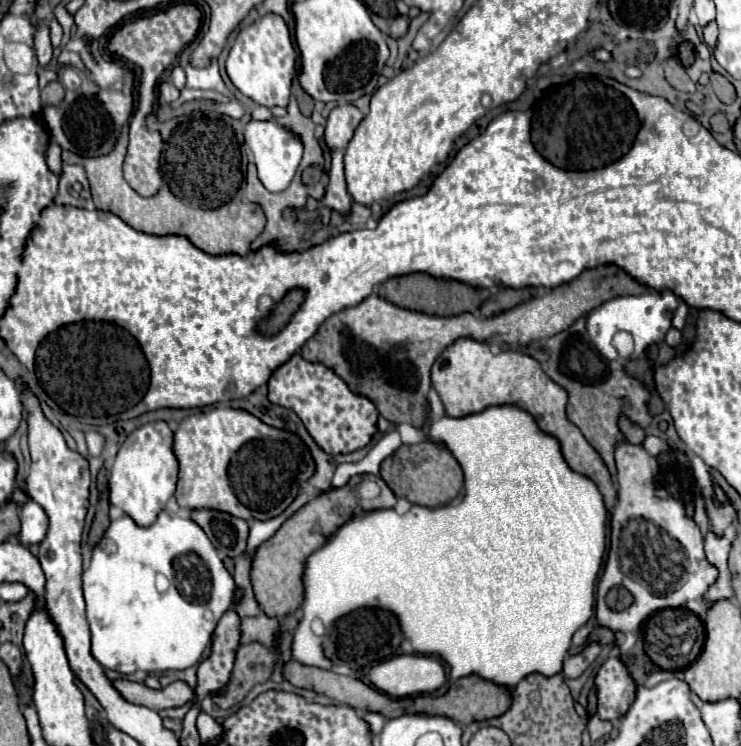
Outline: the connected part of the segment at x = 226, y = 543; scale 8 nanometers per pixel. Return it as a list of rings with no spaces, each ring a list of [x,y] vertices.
[[[208,509],[192,511],[192,519],[204,529],[204,533],[212,541],[212,545],[216,547],[220,557],[234,559],[234,547],[236,547],[234,525],[246,525],[244,519],[232,517],[222,511],[208,511]]]

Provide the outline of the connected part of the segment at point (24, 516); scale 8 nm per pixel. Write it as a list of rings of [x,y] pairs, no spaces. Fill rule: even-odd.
[[[28,499],[20,511],[20,531],[16,539],[28,547],[38,545],[44,539],[46,531],[48,531],[48,517],[44,509],[36,501]]]

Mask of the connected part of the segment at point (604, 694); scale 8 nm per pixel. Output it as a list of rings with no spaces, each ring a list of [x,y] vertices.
[[[616,657],[606,659],[594,683],[598,697],[598,717],[604,721],[622,719],[636,699],[636,685],[624,663]]]

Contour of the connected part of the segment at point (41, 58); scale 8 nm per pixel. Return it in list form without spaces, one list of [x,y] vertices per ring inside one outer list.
[[[38,23],[36,35],[34,35],[34,49],[36,49],[36,59],[40,67],[46,67],[52,61],[52,45],[50,45],[50,33],[44,23]]]

